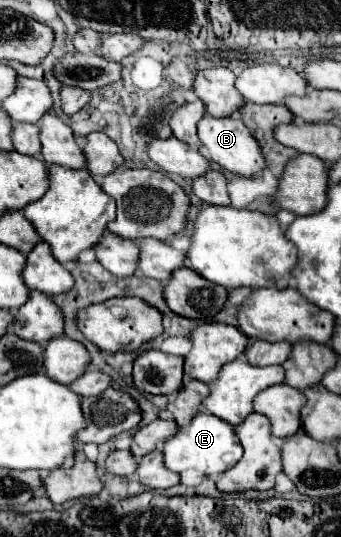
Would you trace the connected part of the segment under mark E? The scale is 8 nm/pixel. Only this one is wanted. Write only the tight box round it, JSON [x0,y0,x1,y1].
[162,410,242,476]

